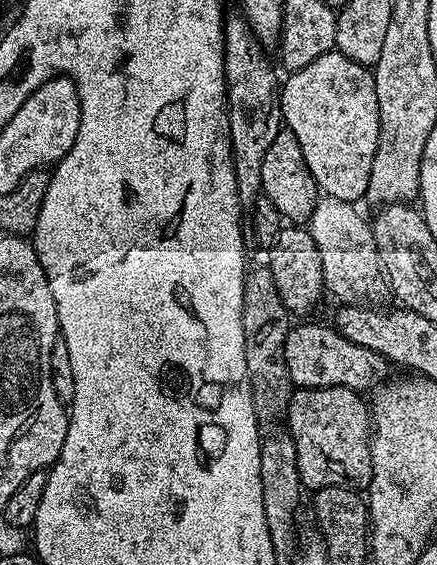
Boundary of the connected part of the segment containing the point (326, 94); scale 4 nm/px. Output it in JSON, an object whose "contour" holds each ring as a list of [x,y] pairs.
{"contour":[[[335,50],[291,73],[279,89],[280,114],[287,131],[298,138],[302,158],[324,196],[360,202],[368,195],[370,166],[378,150],[376,77]]]}

